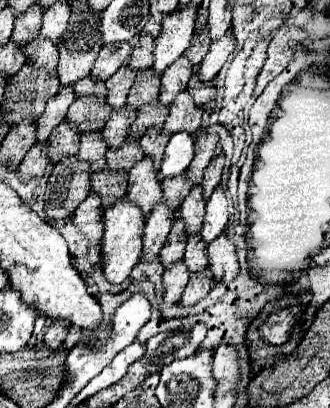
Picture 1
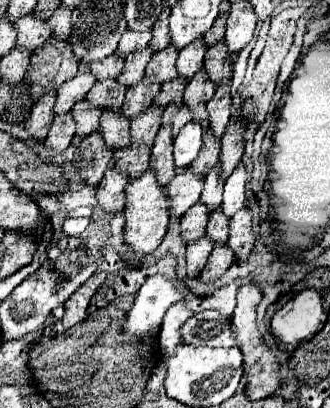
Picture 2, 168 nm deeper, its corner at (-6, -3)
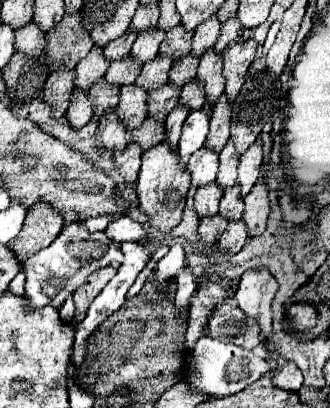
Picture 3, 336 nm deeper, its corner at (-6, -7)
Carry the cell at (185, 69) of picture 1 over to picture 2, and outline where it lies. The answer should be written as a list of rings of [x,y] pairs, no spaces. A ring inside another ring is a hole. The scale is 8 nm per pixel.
[[[198,36],[194,42],[190,42],[186,48],[180,50],[176,68],[180,76],[192,78],[204,64],[204,54],[206,54],[206,42],[204,36]]]

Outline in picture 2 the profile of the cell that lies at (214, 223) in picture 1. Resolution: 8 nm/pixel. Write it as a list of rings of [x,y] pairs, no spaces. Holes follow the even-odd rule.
[[[240,162],[234,168],[234,172],[230,174],[230,178],[226,180],[226,186],[224,186],[222,210],[226,212],[226,216],[234,216],[234,212],[238,212],[238,208],[244,206],[244,202],[246,202],[246,182],[248,182],[248,172],[246,172],[246,166]]]

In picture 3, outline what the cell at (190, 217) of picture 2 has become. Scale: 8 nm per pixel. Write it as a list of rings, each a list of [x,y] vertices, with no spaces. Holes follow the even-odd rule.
[[[208,184],[208,186],[202,186],[196,190],[194,212],[196,212],[198,220],[204,220],[204,218],[218,214],[218,202],[220,202],[222,194],[224,192],[216,184]]]

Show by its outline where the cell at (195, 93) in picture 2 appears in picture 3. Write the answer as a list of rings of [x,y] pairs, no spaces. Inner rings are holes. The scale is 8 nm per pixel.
[[[212,50],[204,52],[204,56],[200,58],[200,64],[198,64],[196,80],[200,84],[204,84],[204,88],[206,88],[206,102],[208,102],[208,106],[212,106],[218,100],[218,96],[224,94],[222,58],[216,56],[216,52],[212,52]]]

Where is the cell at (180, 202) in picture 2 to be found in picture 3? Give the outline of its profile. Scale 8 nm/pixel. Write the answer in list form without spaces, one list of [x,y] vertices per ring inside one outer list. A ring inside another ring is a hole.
[[[202,148],[190,156],[186,170],[190,172],[190,188],[192,190],[212,184],[216,178],[216,172],[218,172],[218,154]]]

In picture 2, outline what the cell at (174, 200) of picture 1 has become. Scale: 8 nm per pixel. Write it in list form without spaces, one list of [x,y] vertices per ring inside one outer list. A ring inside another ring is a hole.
[[[208,128],[204,132],[204,144],[202,144],[202,150],[198,152],[198,158],[190,164],[190,168],[198,174],[206,174],[220,158],[220,140],[214,136],[214,132]]]

